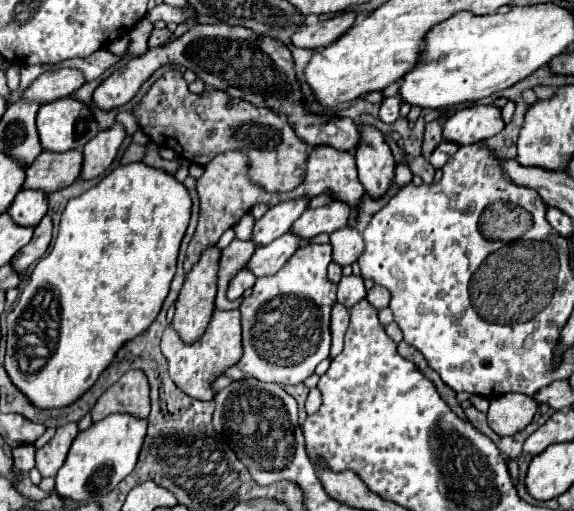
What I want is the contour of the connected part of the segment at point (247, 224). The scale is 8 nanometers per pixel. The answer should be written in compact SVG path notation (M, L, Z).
M250 212L246 213L240 221L233 227L236 238L240 240L250 240L255 219Z

